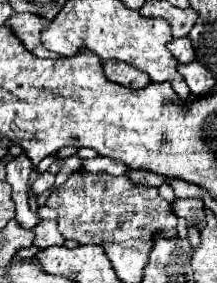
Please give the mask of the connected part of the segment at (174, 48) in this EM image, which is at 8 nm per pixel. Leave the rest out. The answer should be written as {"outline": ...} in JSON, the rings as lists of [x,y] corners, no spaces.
{"outline":[[[180,37],[180,39],[172,39],[168,43],[168,49],[170,53],[180,61],[180,63],[190,63],[194,61],[194,49],[192,49],[192,43],[188,37]]]}

